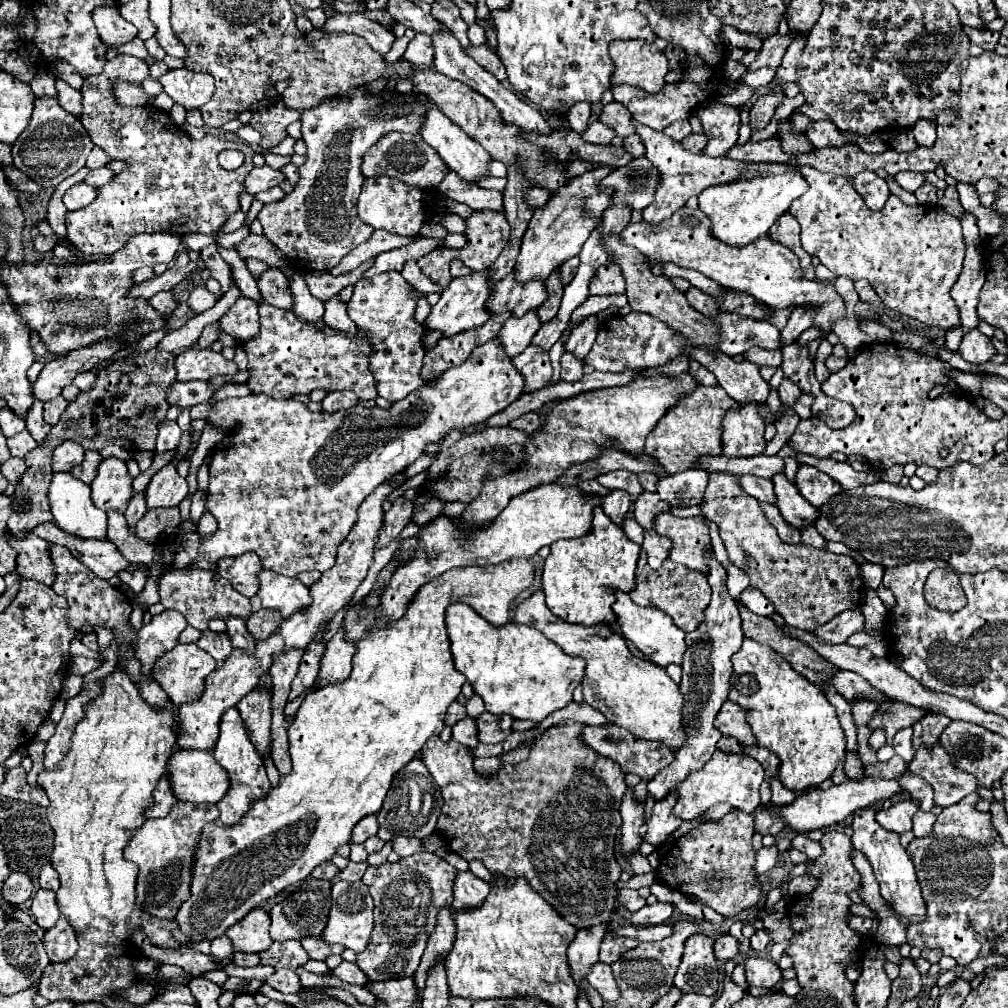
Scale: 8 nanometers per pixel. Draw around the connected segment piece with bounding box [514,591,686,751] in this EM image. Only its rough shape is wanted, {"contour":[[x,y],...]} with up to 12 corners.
{"contour":[[542,591],[530,625],[586,661],[584,701],[638,739],[684,745],[684,697],[604,623],[564,623]]}

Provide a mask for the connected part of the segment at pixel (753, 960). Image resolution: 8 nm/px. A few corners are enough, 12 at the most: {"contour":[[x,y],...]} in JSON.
{"contour":[[752,955],[744,961],[750,985],[774,989],[782,979],[770,959]]}

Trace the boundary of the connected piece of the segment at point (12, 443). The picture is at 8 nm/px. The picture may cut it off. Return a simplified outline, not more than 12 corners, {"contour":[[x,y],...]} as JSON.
{"contour":[[26,429],[8,439],[12,457],[24,459],[36,447]]}

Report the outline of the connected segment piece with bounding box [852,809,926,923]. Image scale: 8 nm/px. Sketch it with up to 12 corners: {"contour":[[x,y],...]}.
{"contour":[[874,809],[852,817],[882,897],[908,923],[926,919],[914,863]]}

